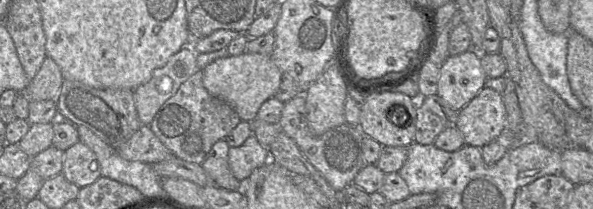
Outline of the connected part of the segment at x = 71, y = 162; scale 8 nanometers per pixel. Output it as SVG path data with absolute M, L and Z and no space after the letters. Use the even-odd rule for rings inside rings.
M80 141L64 151L61 173L79 188L94 183L101 176L96 154Z

